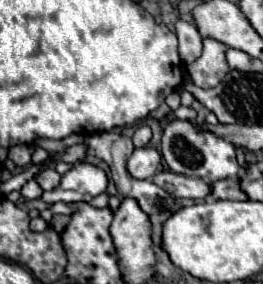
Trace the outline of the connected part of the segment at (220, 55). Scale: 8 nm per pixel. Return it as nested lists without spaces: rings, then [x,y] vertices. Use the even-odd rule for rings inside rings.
[[[203,39],[203,55],[189,65],[189,75],[199,87],[215,87],[227,75],[229,67],[225,61],[225,45],[215,39]]]

